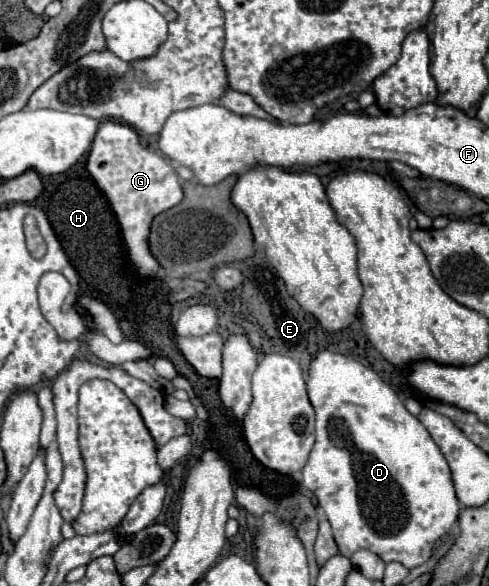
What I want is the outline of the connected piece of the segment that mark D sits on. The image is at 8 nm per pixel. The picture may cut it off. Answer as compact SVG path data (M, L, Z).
M319 351L317 353L317 357L309 365L307 389L309 389L309 399L311 399L313 407L315 407L315 413L317 413L317 423L315 423L315 437L317 437L317 441L315 441L315 445L311 449L307 465L303 467L303 487L309 489L317 497L319 507L325 511L325 515L327 515L331 527L333 527L333 535L335 535L339 553L345 555L345 557L351 557L359 549L369 549L371 553L379 555L385 563L399 561L407 569L413 569L413 567L419 567L419 565L427 563L429 557L431 557L431 549L433 549L435 541L451 531L451 527L457 523L459 511L461 511L461 505L459 505L457 495L455 495L455 485L451 483L451 469L449 469L443 453L439 451L439 447L431 439L429 431L419 423L419 419L415 415L411 415L405 409L401 397L373 369L369 369L369 367L361 365L359 361L349 359L349 357L341 355L341 353L331 353L331 351Z

